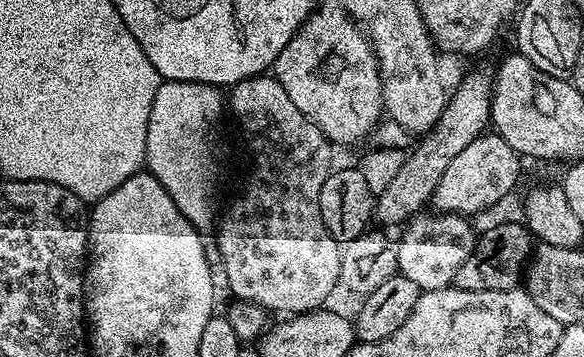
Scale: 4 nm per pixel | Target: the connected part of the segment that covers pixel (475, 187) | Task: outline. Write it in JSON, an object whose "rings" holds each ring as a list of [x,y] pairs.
{"rings":[[[496,132],[480,134],[451,164],[447,164],[447,172],[439,180],[431,199],[434,211],[442,214],[459,214],[462,216],[474,216],[481,214],[488,206],[496,204],[500,198],[505,198],[517,186],[521,178],[522,155],[507,144]]]}

